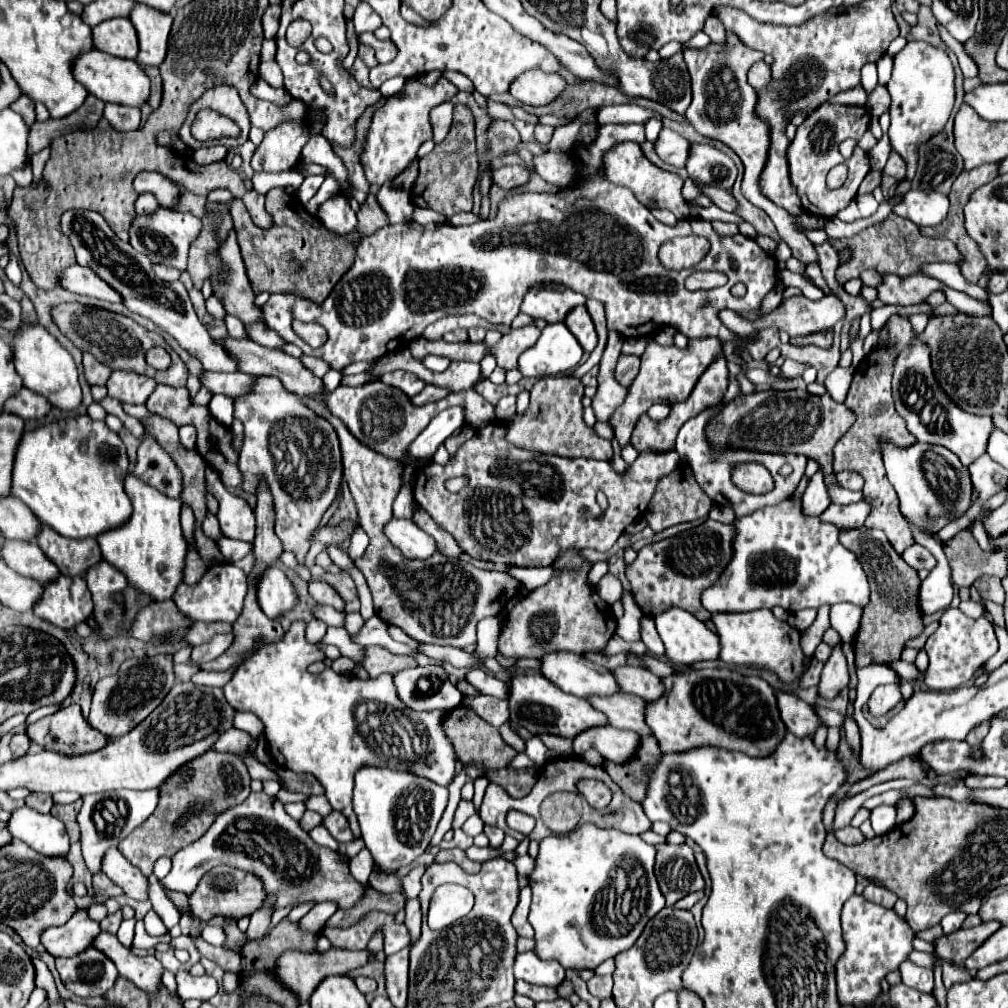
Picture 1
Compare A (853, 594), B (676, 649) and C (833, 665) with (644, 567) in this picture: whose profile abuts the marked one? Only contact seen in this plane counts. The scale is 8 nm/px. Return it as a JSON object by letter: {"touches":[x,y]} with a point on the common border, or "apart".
{"A":{"touches":[720,574]},"B":{"touches":[682,609]},"C":"apart"}

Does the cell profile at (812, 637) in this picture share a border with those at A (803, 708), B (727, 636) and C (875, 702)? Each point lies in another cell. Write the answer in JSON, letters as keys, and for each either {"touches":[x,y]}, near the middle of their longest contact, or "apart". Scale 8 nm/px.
{"A":"apart","B":{"touches":[801,647]},"C":"apart"}

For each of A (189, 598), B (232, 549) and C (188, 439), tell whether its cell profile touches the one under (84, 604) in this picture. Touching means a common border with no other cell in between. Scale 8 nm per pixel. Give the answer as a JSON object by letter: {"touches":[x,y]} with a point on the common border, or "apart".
{"A":"apart","B":"apart","C":"apart"}

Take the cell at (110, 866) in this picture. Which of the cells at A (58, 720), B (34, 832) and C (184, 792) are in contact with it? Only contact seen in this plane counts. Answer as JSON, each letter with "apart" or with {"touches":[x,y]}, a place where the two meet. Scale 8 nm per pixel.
{"A":"apart","B":"apart","C":{"touches":[130,862]}}

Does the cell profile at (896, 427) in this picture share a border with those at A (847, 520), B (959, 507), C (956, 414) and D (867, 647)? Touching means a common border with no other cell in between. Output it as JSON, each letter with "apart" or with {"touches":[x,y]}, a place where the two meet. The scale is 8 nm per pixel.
{"A":{"touches":[869,511]},"B":{"touches":[886,470]},"C":{"touches":[893,401]},"D":{"touches":[885,536]}}

